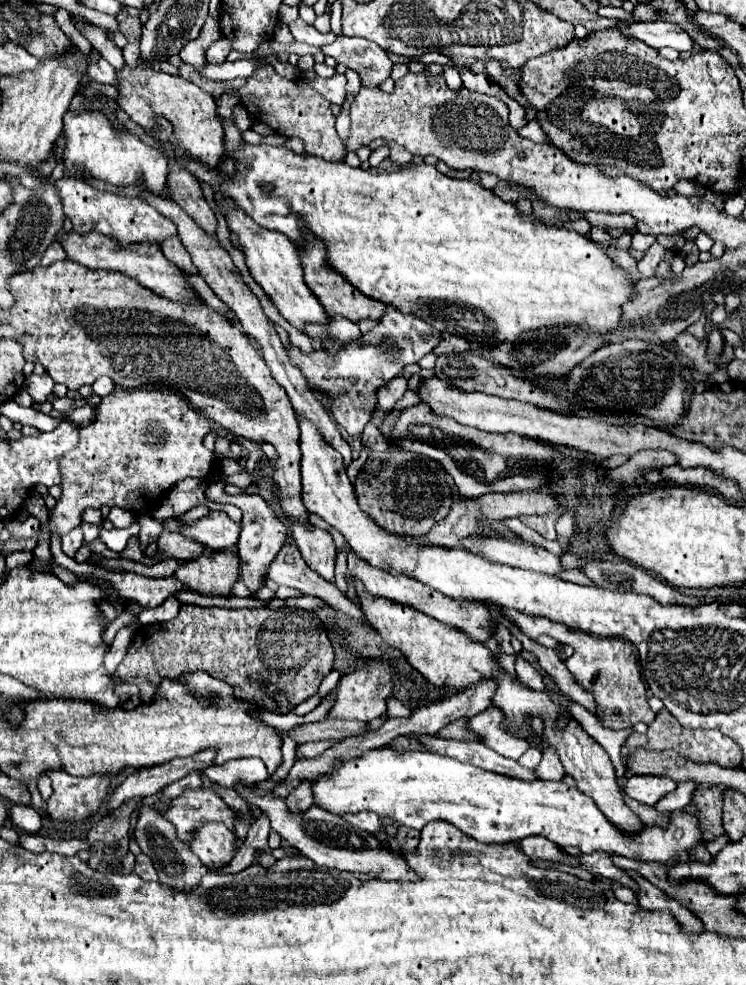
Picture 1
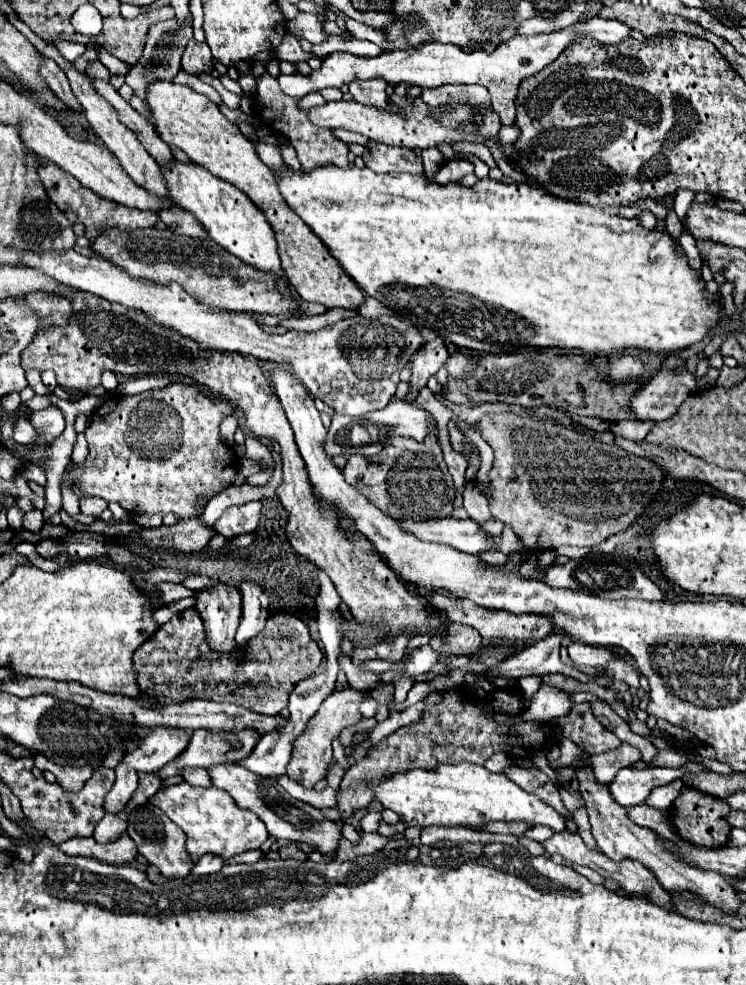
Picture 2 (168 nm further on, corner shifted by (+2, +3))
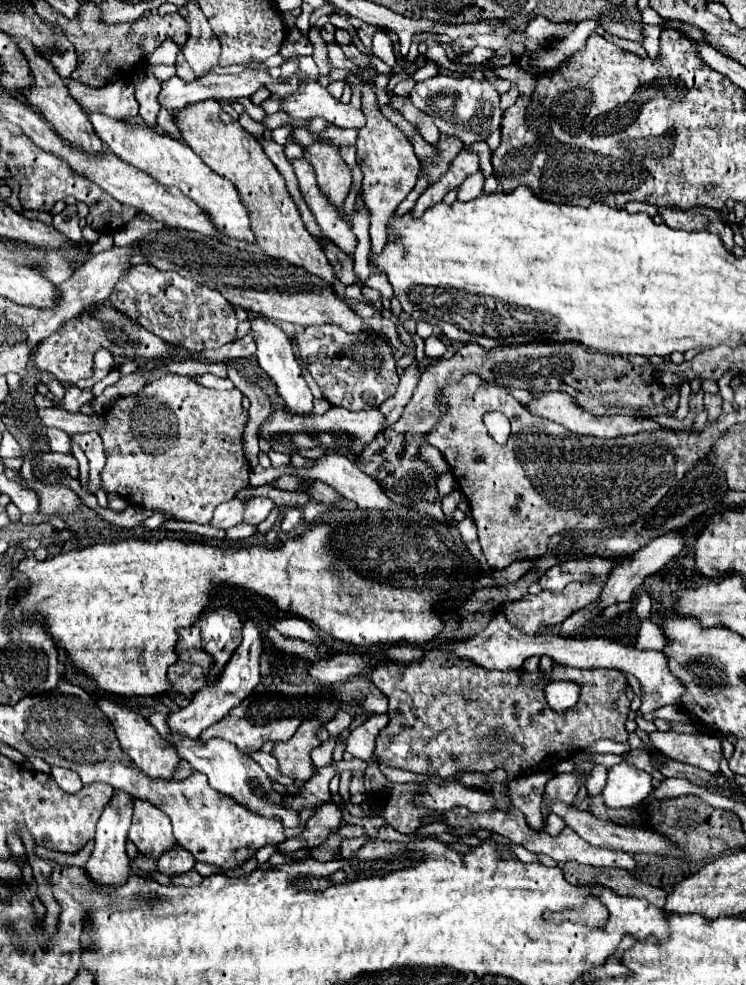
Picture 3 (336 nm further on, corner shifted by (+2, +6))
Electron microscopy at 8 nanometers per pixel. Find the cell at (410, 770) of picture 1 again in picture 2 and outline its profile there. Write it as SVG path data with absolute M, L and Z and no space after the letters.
M473 763L437 765L437 769L409 769L405 773L393 773L393 777L385 777L385 781L379 781L377 785L373 785L373 797L385 809L391 809L397 815L401 815L407 827L447 825L447 827L471 827L479 831L481 827L493 821L525 821L529 825L547 825L555 833L565 831L565 817L557 809L541 801L537 795L523 791L503 773L491 773L485 767L473 765Z

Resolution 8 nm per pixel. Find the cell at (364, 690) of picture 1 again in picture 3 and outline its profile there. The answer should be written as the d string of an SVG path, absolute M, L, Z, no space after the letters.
M303 720L289 742L279 742L273 748L273 758L279 764L283 776L289 776L295 782L307 782L313 776L313 762L309 758L311 750L319 746L315 728L321 724L317 720Z

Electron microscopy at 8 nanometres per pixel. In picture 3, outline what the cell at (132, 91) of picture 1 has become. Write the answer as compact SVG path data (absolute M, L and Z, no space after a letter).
M205 100L197 104L189 104L175 114L175 122L191 146L191 150L219 176L231 180L239 190L239 198L251 216L251 230L255 234L255 242L273 258L283 258L291 264L297 264L311 274L331 282L335 278L331 264L327 262L323 248L311 236L299 216L299 210L285 188L285 180L273 162L263 152L261 144L245 132L237 120L233 120L219 102Z

